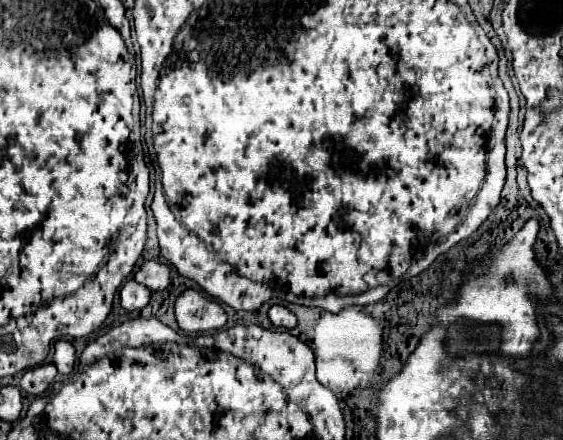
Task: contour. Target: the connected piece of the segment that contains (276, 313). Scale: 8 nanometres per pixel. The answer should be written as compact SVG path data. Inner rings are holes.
M273 305L269 309L269 319L275 327L285 327L285 329L291 329L297 325L297 317L283 305Z

